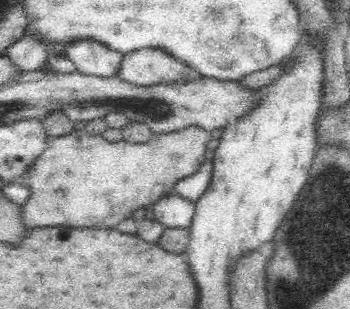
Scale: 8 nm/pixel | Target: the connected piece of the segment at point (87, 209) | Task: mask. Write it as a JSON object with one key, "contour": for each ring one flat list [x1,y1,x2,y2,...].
{"contour":[[198,125,187,126,186,128,170,131,169,133,153,133,153,135,143,143,131,143,124,140,108,142,102,135,89,135,81,126,78,126,76,130,72,131,70,134,50,137,47,140,46,150,36,158,34,165,30,166,28,172,25,172,21,176,22,182,30,187,30,198,22,205,22,207,24,207,23,222,25,222,29,229,62,226,62,224,74,226,74,228,82,228,82,226,116,226,117,228,121,221,131,219,131,214,135,210,139,208,148,208,152,203,158,201,159,198,172,193,171,188,174,182,189,174,194,174,204,162,205,145,209,139,210,133,208,133,208,129,204,129]]}

